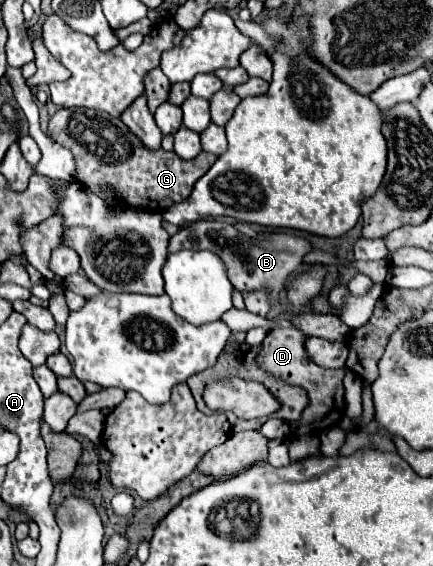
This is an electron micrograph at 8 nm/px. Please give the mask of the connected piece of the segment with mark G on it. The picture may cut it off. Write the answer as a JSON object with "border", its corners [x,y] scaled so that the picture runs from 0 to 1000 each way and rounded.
{"border":[[[139,191],[111,216],[111,237],[125,251],[171,272],[176,322],[226,346],[240,346],[240,332],[263,332],[268,346],[291,357],[291,364],[346,375],[379,375],[397,360],[430,353],[448,325],[499,286],[499,276],[480,269],[462,269],[448,283],[420,283],[402,269],[383,269],[374,261],[346,269],[319,251],[305,258],[305,244],[314,240],[277,208],[254,208],[254,201],[208,191]]]}

